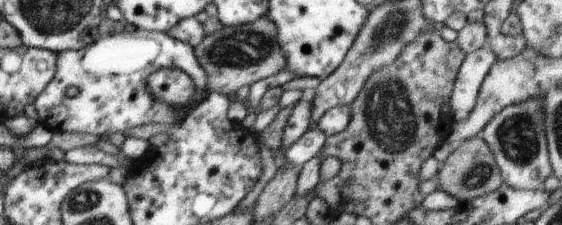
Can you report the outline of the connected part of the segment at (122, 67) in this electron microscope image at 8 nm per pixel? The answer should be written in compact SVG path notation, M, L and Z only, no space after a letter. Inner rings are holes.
M127 27L123 32L110 33L108 36L99 37L95 44L90 44L89 47L83 48L83 50L63 51L58 53L57 56L58 71L55 72L54 79L51 80L46 90L34 102L39 116L38 124L43 125L53 133L81 132L100 137L114 132L125 134L125 132L135 126L151 124L151 122L177 124L177 122L182 122L181 116L183 114L181 112L187 114L191 108L194 109L207 95L207 72L199 64L194 48L183 41L175 40L174 36L169 36L167 33L147 32L146 30ZM163 68L175 68L187 72L187 76L191 76L191 80L195 82L195 90L197 92L195 92L189 108L185 108L185 106L177 108L173 104L153 100L153 94L147 88L147 80L153 72L161 71ZM71 86L78 89L78 93L74 97L66 95L67 89Z

